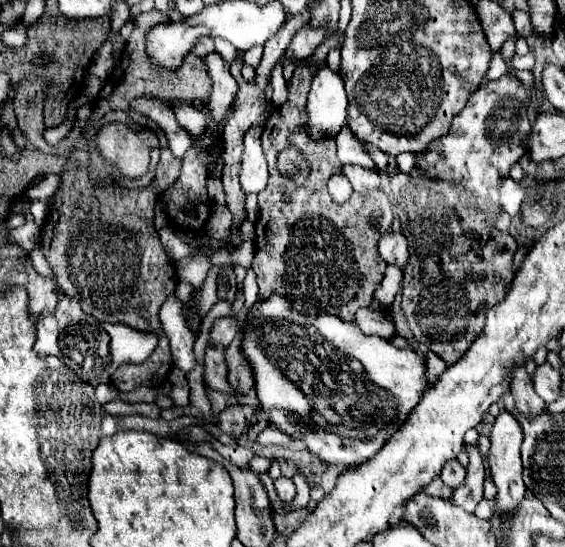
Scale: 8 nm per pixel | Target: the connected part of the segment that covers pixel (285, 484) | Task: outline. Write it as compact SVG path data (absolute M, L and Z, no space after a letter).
M280 477L280 479L274 481L274 487L276 487L276 493L278 493L278 497L282 499L282 503L292 503L292 499L294 499L294 495L296 495L296 487L294 487L292 479Z

